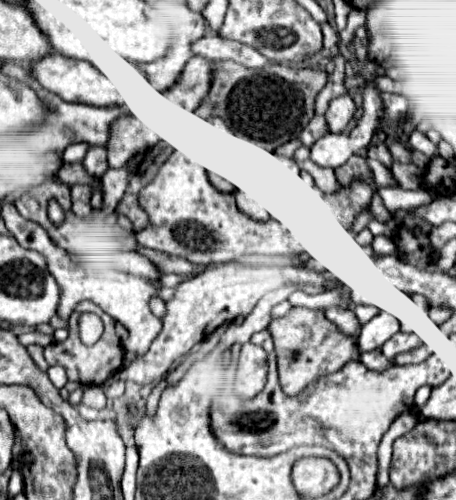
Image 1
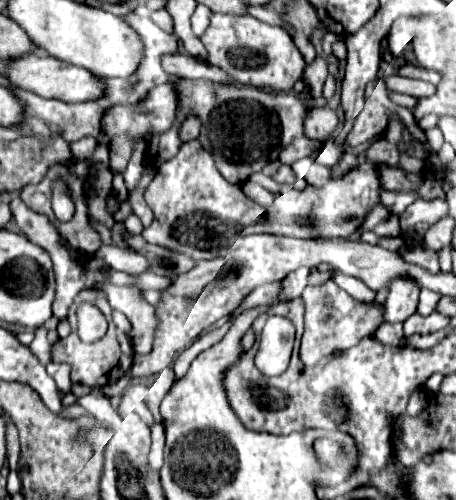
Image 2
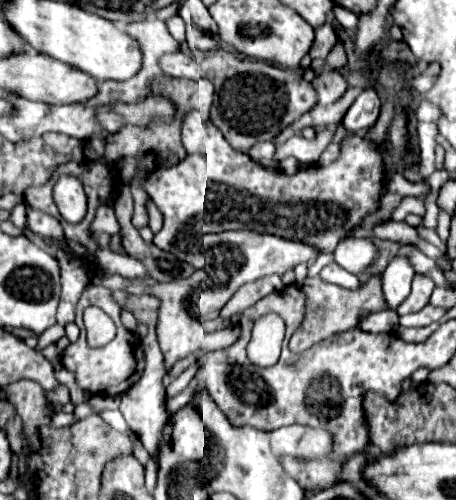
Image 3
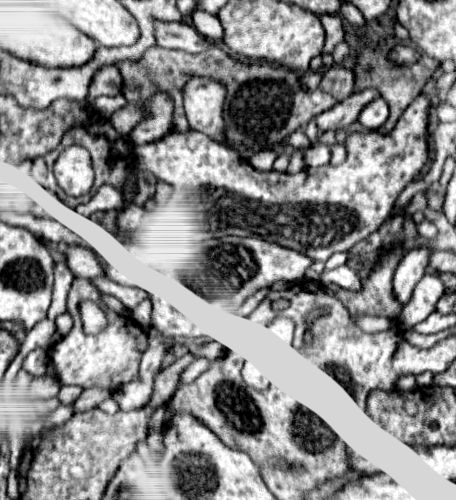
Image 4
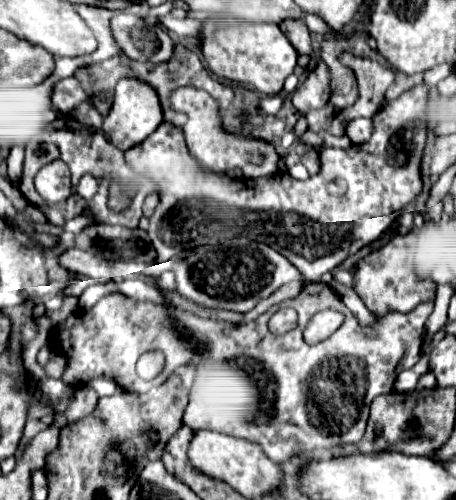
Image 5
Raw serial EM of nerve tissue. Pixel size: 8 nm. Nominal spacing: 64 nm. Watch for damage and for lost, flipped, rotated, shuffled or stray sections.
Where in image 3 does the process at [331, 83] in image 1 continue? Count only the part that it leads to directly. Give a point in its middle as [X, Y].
[326, 38]

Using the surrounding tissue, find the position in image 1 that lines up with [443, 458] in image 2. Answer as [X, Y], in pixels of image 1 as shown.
[429, 474]

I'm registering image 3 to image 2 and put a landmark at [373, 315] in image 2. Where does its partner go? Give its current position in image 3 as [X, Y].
[364, 309]

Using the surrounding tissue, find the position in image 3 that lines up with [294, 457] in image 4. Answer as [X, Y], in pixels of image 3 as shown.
[302, 427]

